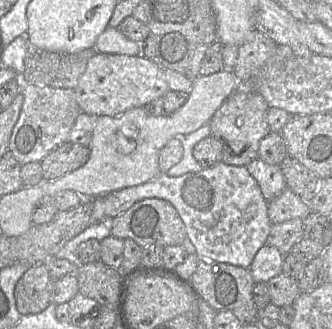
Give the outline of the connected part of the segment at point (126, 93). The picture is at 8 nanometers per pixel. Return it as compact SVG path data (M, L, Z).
M96 53L87 63L74 89L81 111L92 116L116 117L163 97L169 91L163 69L141 55Z

